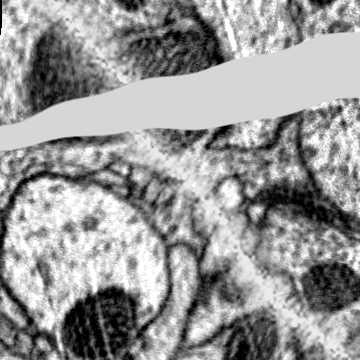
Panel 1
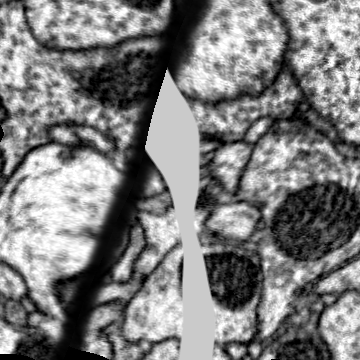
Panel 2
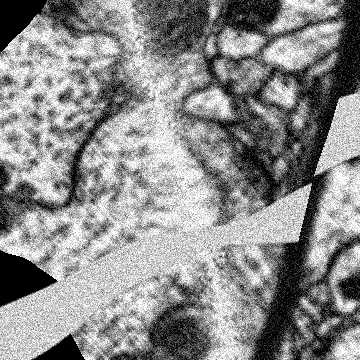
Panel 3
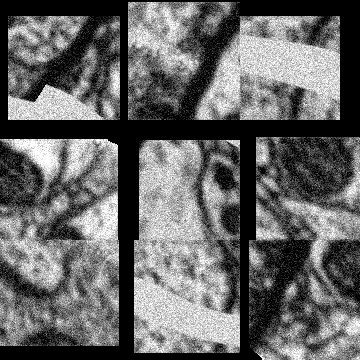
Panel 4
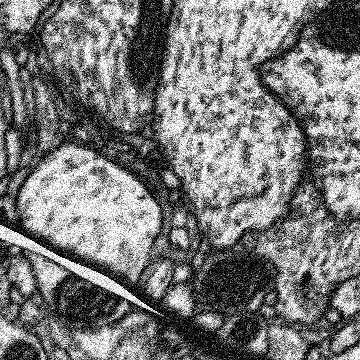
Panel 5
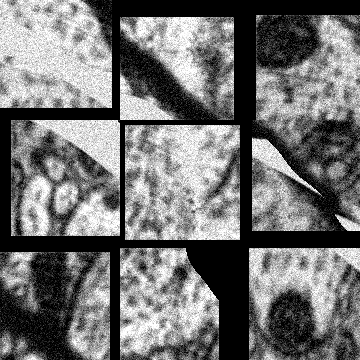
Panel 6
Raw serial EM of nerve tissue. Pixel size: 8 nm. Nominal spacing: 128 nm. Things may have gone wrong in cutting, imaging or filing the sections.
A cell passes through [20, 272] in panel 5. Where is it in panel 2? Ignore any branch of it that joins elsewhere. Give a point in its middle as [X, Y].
[1, 278]

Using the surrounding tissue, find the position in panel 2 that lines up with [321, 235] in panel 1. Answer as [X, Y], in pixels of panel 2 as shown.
[316, 152]

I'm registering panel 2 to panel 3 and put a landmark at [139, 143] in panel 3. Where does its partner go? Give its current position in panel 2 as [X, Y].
[234, 69]

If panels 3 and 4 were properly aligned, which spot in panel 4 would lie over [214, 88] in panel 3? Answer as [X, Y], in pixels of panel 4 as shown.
[153, 92]

